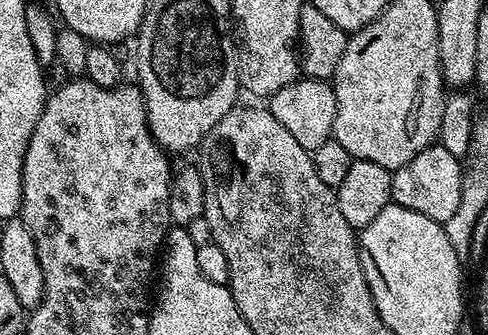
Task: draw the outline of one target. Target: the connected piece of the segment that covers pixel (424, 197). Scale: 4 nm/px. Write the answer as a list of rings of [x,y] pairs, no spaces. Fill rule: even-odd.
[[[441,145],[428,146],[407,164],[392,171],[390,192],[396,205],[411,208],[411,212],[419,212],[419,216],[427,216],[427,220],[444,224],[459,209],[466,175],[461,171],[460,160],[447,147]]]

